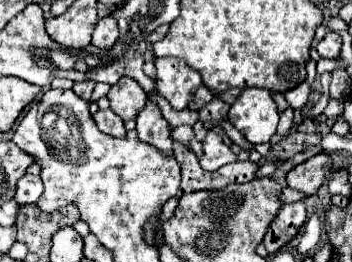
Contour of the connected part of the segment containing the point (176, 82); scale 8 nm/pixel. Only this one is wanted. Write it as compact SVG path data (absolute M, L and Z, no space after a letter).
M156 57L156 87L162 97L170 101L174 109L186 109L188 101L202 85L198 71L190 69L184 59Z

